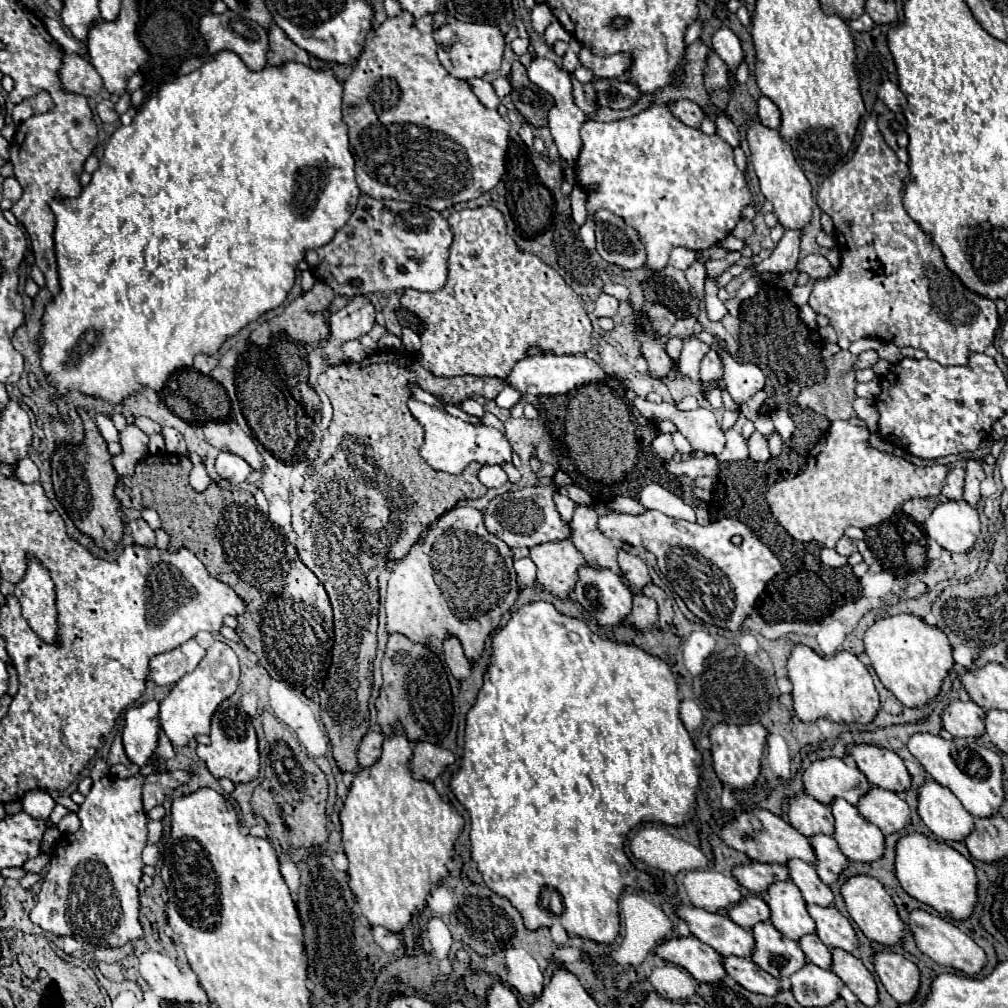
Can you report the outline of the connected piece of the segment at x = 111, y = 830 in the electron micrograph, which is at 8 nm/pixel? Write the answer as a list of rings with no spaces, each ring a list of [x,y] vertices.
[[[140,772],[132,774],[128,780],[104,776],[92,784],[90,794],[78,810],[78,818],[82,822],[80,830],[62,836],[52,852],[38,902],[30,912],[30,920],[34,924],[58,936],[74,936],[100,946],[122,946],[130,940],[142,938],[144,932],[138,920],[138,882],[144,866],[142,850],[148,844],[148,818],[142,808],[142,784],[144,776]]]

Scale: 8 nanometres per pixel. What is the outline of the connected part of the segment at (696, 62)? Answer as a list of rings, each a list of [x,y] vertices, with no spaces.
[[[696,40],[694,44],[690,44],[686,48],[686,54],[684,54],[684,60],[682,60],[682,72],[674,72],[672,76],[672,82],[652,94],[642,94],[640,100],[632,106],[632,108],[626,108],[626,110],[612,110],[612,108],[598,108],[596,114],[592,116],[592,120],[598,120],[598,122],[614,122],[614,120],[620,120],[620,118],[628,118],[628,116],[634,116],[634,114],[640,114],[642,110],[646,110],[650,104],[672,104],[676,100],[682,100],[682,98],[688,98],[692,102],[696,102],[700,108],[708,110],[708,112],[722,112],[720,108],[714,108],[710,102],[708,102],[708,96],[706,96],[706,88],[704,88],[704,68],[706,68],[706,56],[708,56],[708,48],[704,46],[702,40]]]

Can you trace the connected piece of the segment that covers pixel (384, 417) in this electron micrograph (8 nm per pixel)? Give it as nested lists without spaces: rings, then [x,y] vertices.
[[[380,350],[380,354],[370,354],[362,362],[342,362],[328,366],[318,382],[328,394],[334,406],[334,418],[328,430],[322,436],[322,446],[314,462],[308,464],[304,474],[304,484],[292,490],[292,528],[298,534],[296,550],[300,560],[316,574],[328,592],[332,610],[334,610],[334,650],[332,666],[328,678],[320,692],[322,724],[326,726],[332,754],[338,762],[338,768],[356,772],[356,744],[368,732],[368,698],[372,690],[372,660],[376,654],[376,630],[378,630],[378,576],[386,566],[386,560],[398,560],[410,552],[418,538],[458,500],[476,500],[486,494],[486,486],[478,480],[478,470],[482,464],[472,462],[462,474],[446,474],[432,470],[420,456],[418,448],[422,444],[424,430],[420,422],[408,412],[406,400],[410,390],[406,388],[408,380],[418,382],[424,390],[434,396],[442,396],[447,402],[458,407],[466,398],[479,394],[487,399],[495,399],[504,388],[500,378],[472,378],[456,376],[444,378],[434,376],[424,370],[416,360],[412,360],[414,370],[404,370],[394,364],[394,356]]]

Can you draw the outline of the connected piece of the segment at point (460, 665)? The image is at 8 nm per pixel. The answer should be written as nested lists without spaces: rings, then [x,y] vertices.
[[[452,634],[446,636],[446,640],[444,640],[444,656],[446,656],[446,664],[456,680],[470,676],[470,660],[466,658],[466,654],[462,650],[460,640]]]

